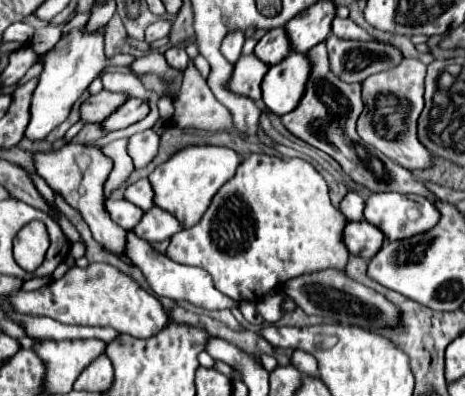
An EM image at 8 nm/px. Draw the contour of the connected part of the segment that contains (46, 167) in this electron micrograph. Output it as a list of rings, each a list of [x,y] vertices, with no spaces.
[[[67,143],[61,149],[51,149],[51,151],[35,153],[33,155],[33,167],[35,167],[37,175],[41,175],[55,193],[59,193],[73,209],[77,209],[81,213],[81,217],[89,225],[89,229],[93,233],[93,239],[97,243],[101,243],[109,251],[123,253],[125,229],[117,227],[117,223],[113,223],[109,219],[109,213],[105,211],[103,185],[105,185],[107,175],[111,173],[113,163],[111,163],[111,159],[107,159],[101,153],[101,149]]]

